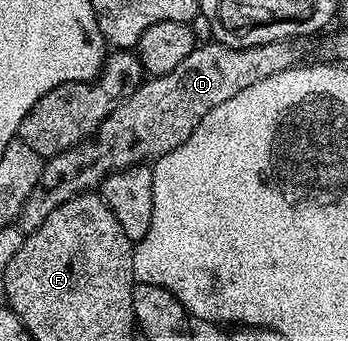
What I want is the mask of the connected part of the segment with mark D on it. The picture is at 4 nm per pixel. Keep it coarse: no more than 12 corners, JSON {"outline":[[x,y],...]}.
{"outline":[[297,39],[196,46],[43,163],[17,227],[176,150],[208,110],[295,67]]}

